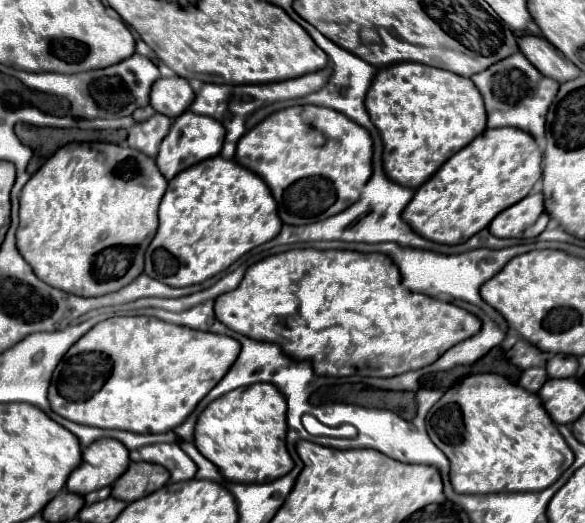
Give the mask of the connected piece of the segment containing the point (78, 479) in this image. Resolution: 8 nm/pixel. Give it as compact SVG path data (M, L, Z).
M99 439L83 449L81 465L69 475L65 489L87 495L95 489L113 485L129 465L129 451L117 439Z

